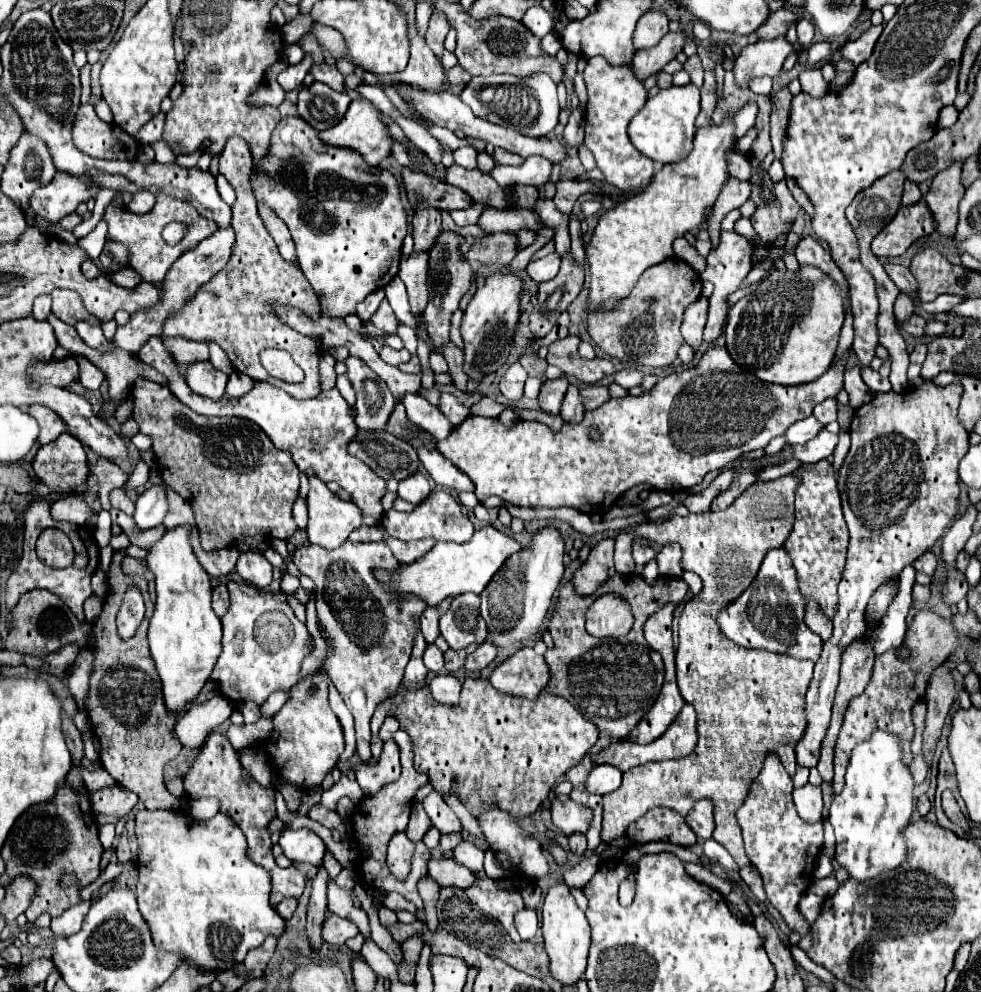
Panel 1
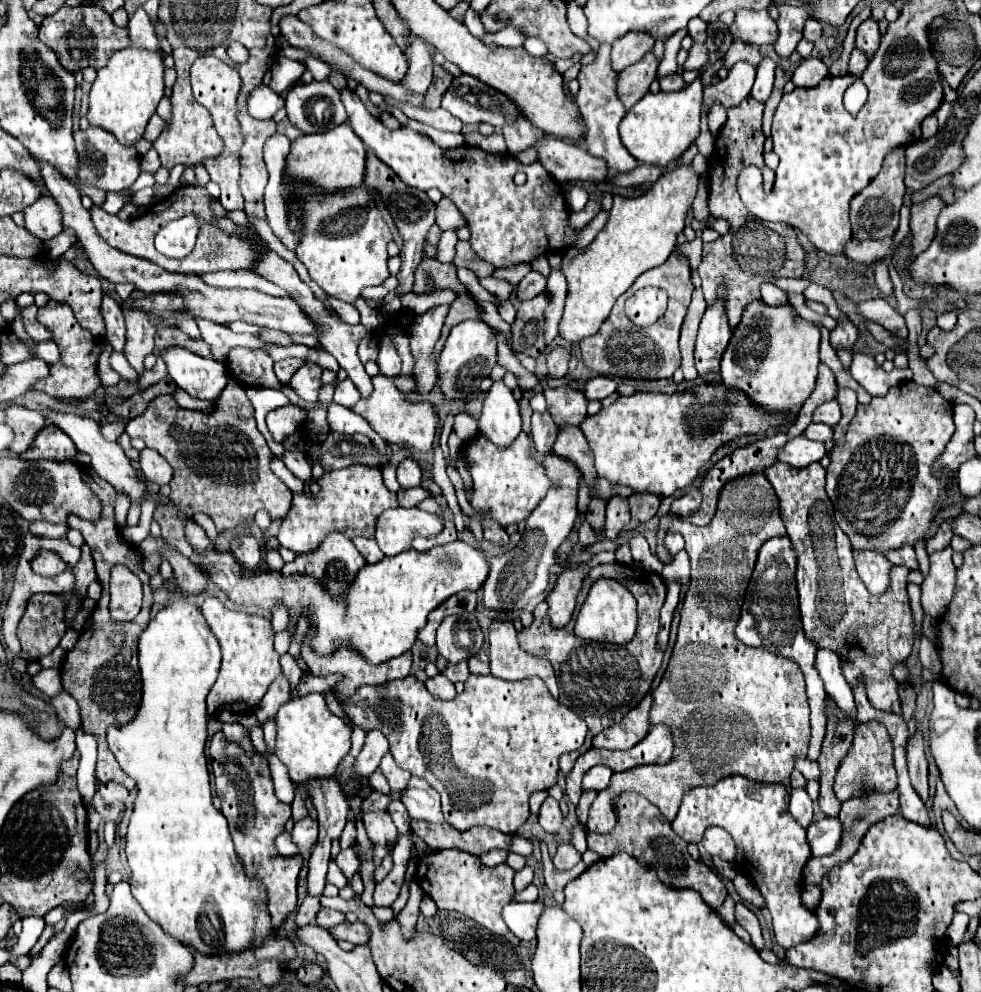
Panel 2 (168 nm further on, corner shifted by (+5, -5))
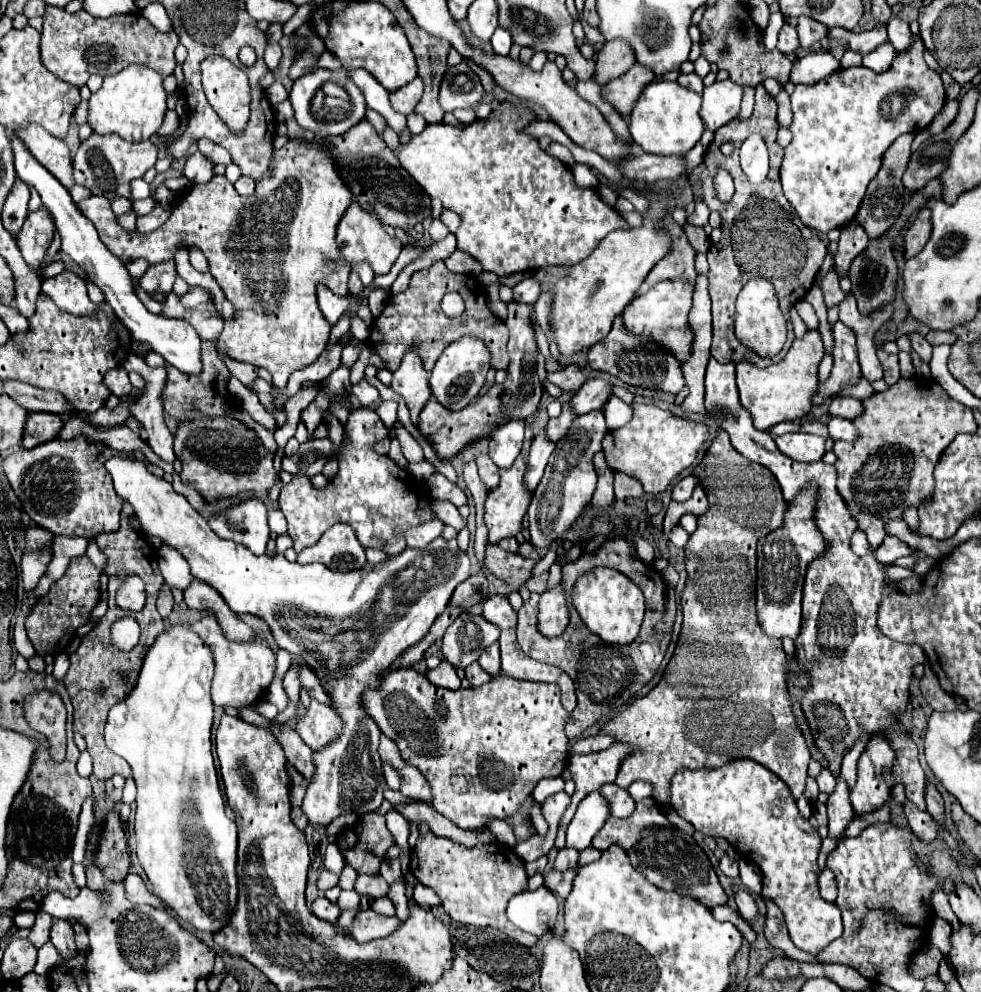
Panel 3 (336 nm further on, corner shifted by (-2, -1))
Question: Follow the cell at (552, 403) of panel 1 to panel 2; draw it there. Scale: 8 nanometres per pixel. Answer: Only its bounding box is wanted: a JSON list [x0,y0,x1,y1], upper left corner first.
[530,413,556,453]

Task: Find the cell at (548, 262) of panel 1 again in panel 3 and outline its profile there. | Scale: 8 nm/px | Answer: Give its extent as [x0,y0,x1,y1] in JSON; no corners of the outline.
[513,277,541,303]

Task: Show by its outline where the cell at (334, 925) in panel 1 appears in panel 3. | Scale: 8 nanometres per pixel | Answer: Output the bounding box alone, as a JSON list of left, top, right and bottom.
[351,909,401,943]

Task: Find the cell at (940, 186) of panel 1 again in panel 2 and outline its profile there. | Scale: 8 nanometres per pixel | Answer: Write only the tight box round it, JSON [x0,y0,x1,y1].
[910,197,944,255]

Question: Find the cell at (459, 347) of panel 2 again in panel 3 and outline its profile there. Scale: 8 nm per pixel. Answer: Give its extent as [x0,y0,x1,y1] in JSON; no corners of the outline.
[431,337,491,411]

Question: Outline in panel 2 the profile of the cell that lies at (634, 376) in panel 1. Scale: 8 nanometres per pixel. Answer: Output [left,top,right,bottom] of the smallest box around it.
[584,377,616,401]

